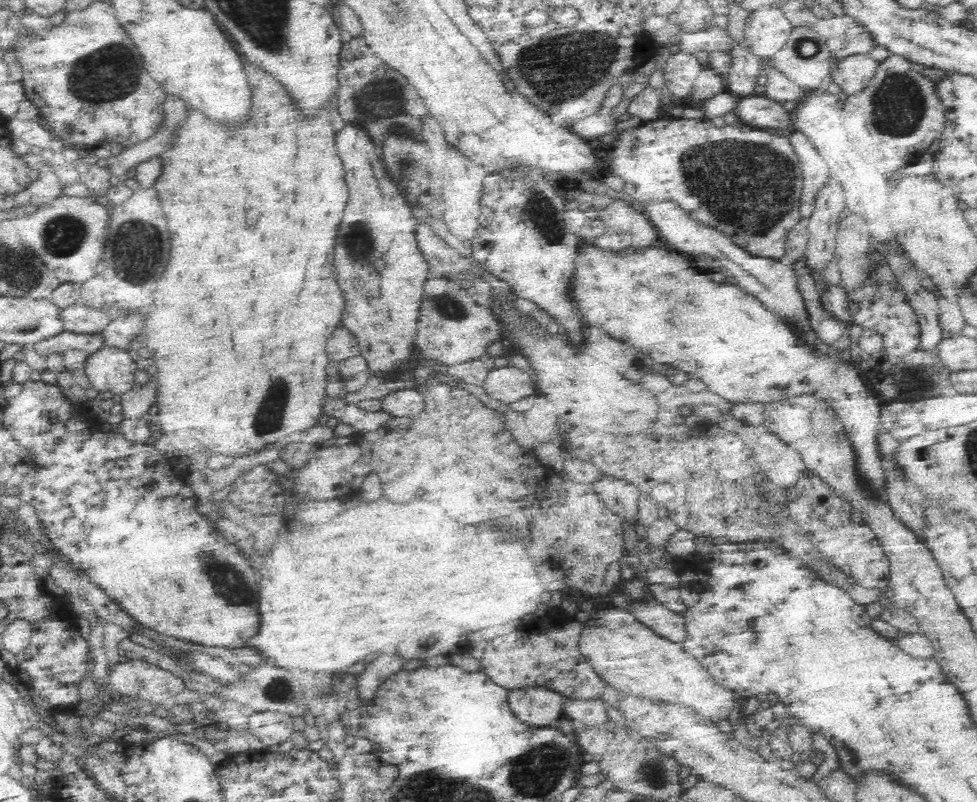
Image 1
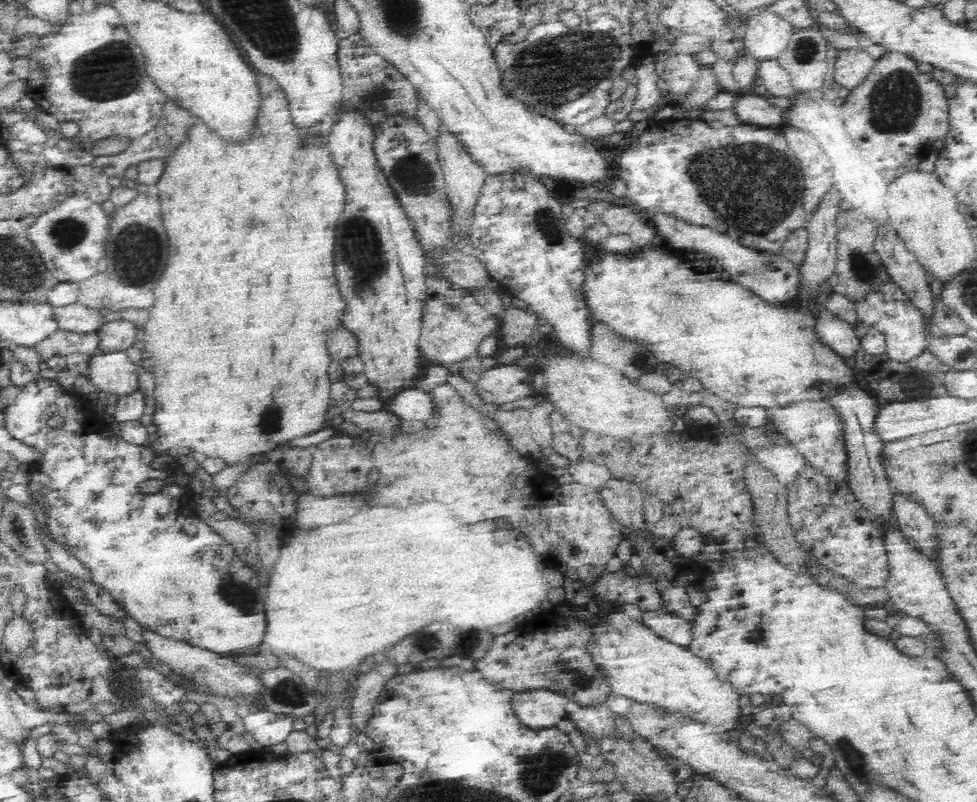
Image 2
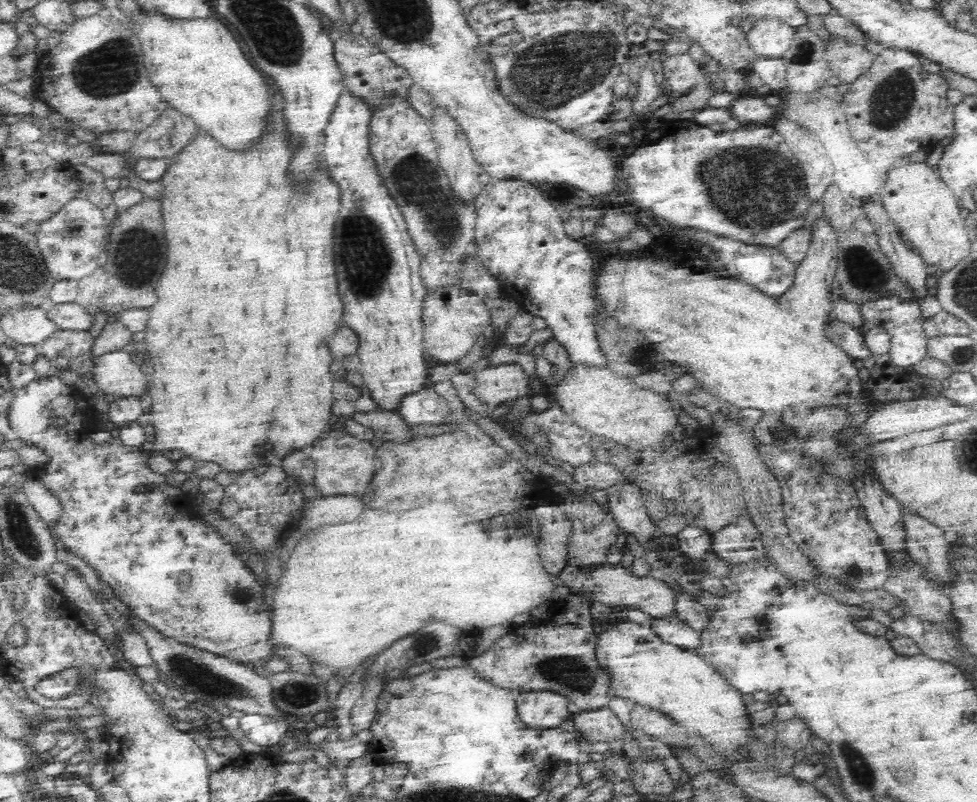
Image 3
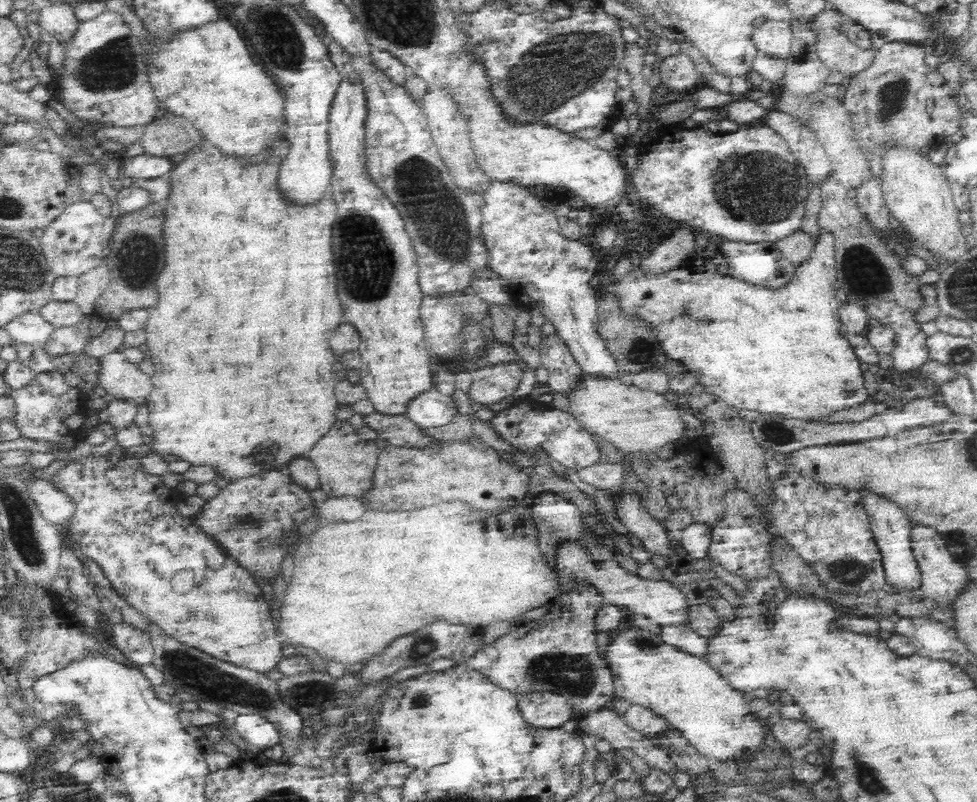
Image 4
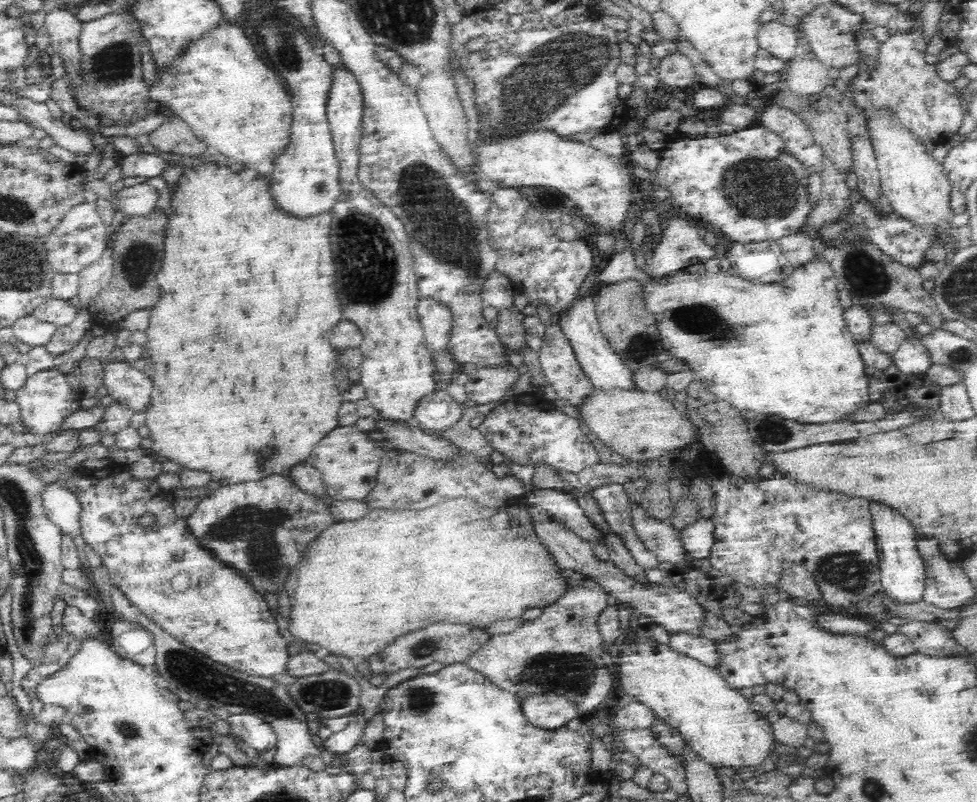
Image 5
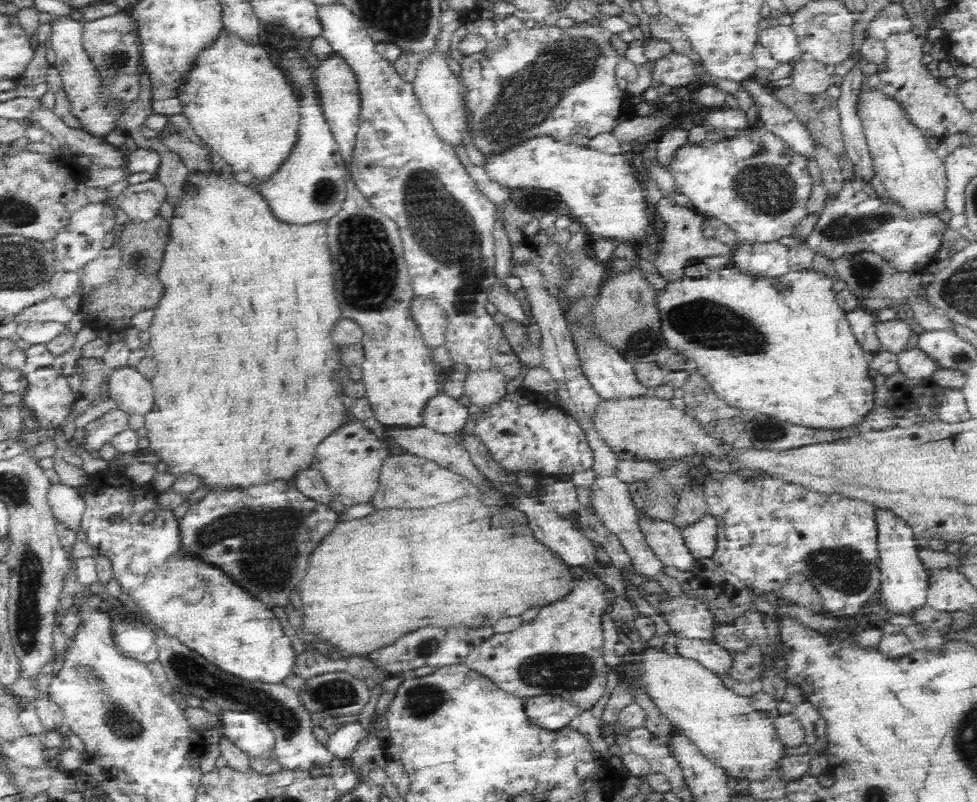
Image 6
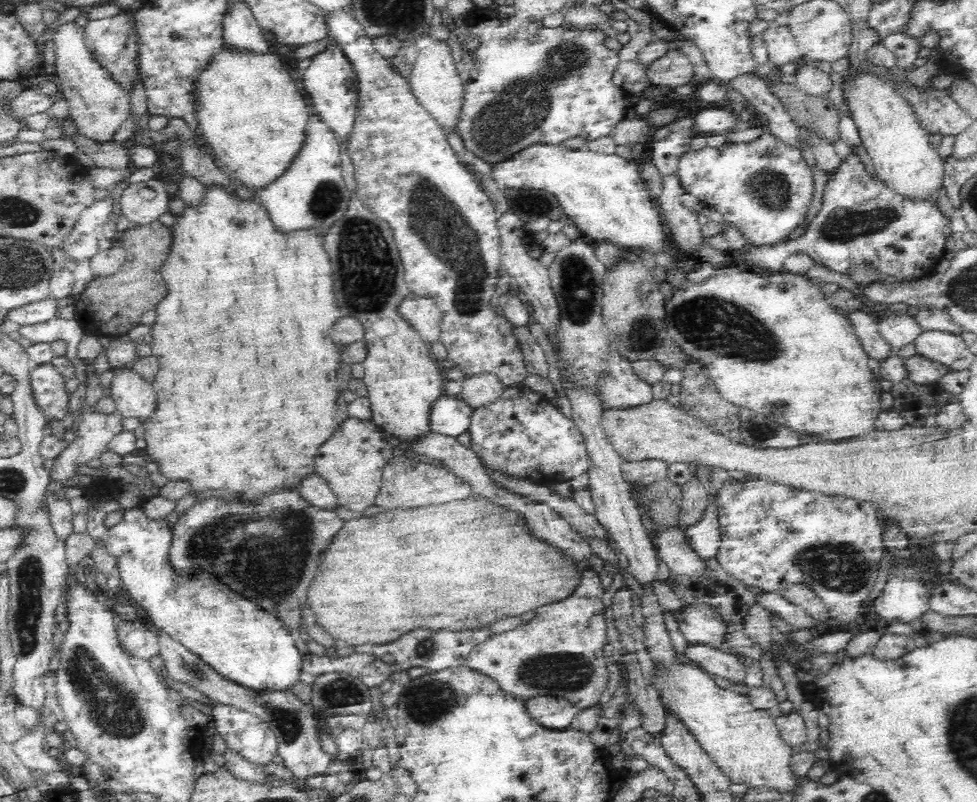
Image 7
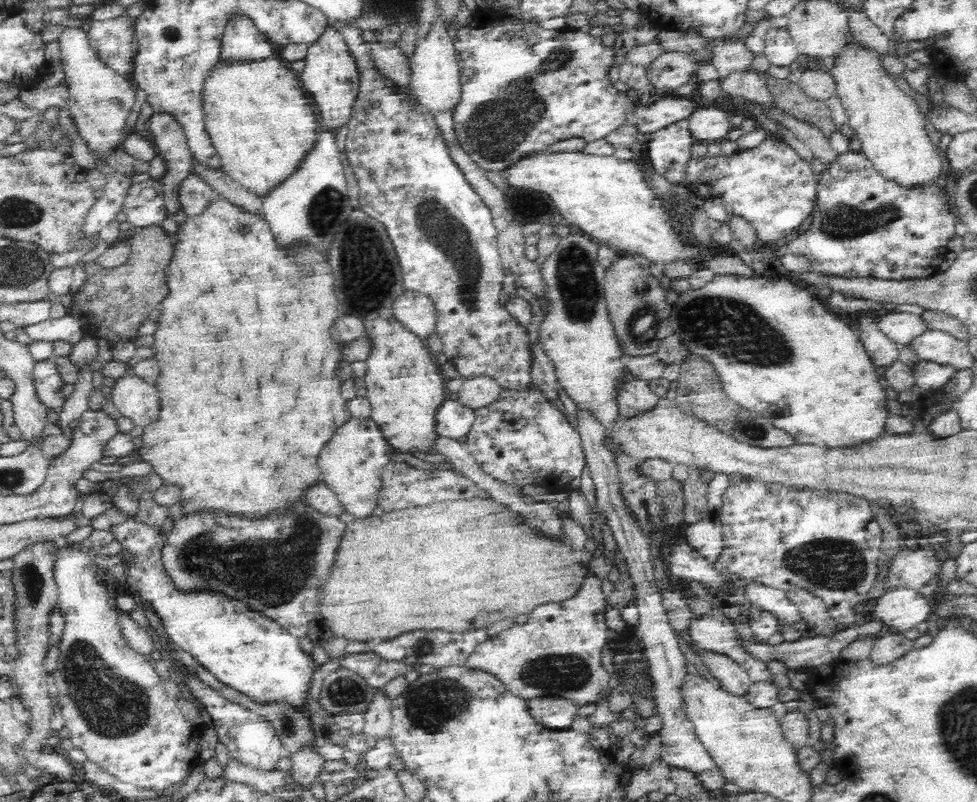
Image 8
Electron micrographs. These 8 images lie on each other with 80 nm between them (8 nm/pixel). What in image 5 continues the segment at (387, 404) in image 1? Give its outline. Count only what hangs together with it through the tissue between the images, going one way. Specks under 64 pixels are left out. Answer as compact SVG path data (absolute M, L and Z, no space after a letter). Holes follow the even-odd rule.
M446 390L434 391L420 397L413 412L413 419L428 430L441 431L452 426L463 410Z

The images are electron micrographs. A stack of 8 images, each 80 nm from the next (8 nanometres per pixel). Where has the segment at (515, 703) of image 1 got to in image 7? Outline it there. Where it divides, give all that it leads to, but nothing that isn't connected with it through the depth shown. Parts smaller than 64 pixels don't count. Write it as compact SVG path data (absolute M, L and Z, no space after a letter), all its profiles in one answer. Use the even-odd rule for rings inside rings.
M554 695L536 696L524 702L534 722L550 730L569 728L572 719L581 709L570 700Z

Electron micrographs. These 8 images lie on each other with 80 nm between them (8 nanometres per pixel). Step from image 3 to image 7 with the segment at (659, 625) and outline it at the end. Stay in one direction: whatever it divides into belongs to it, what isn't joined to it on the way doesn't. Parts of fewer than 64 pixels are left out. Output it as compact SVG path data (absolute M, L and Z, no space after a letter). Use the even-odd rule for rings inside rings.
M688 643L684 656L692 662L698 662L705 666L711 674L731 683L745 684L747 673L738 655L724 651L721 647L708 646L706 644Z

